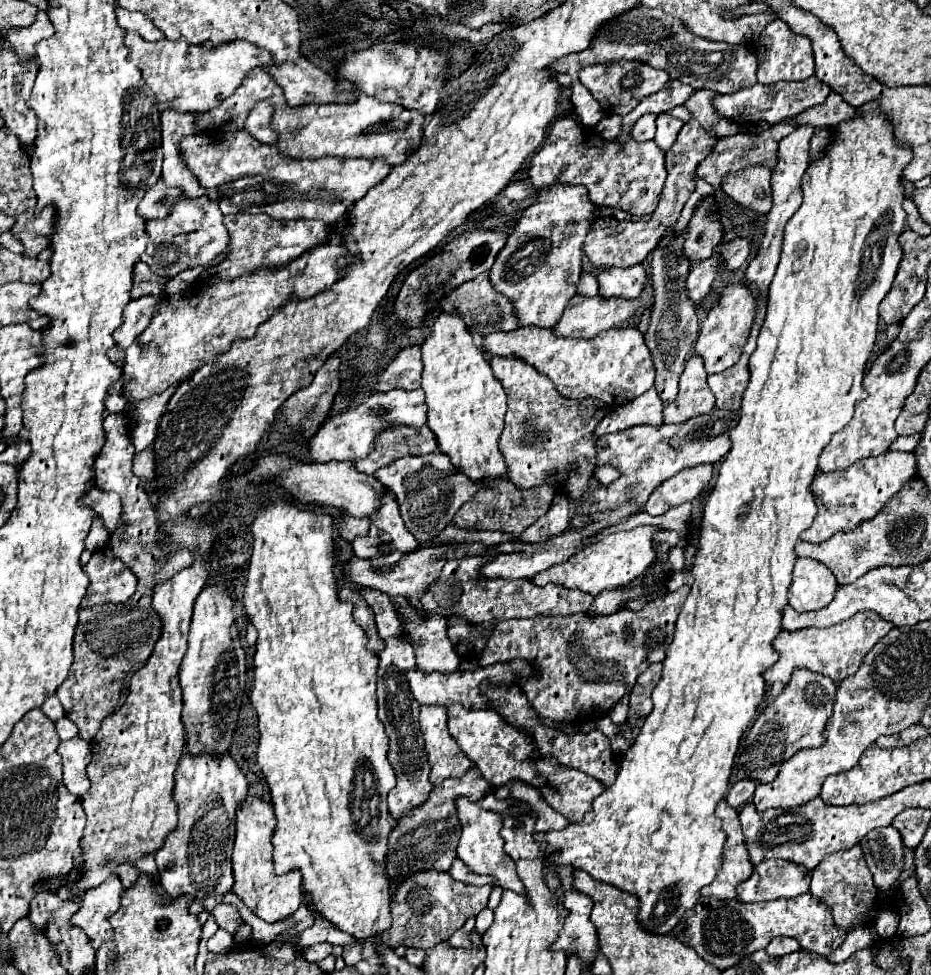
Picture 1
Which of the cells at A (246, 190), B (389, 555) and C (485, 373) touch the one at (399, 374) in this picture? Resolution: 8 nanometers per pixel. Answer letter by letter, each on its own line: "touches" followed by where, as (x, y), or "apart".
A: apart
B: apart
C: touches (422, 363)

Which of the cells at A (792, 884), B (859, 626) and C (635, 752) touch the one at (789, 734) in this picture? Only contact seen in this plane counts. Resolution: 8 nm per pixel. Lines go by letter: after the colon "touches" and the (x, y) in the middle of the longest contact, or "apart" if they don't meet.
A: apart
B: touches (813, 672)
C: touches (741, 741)

